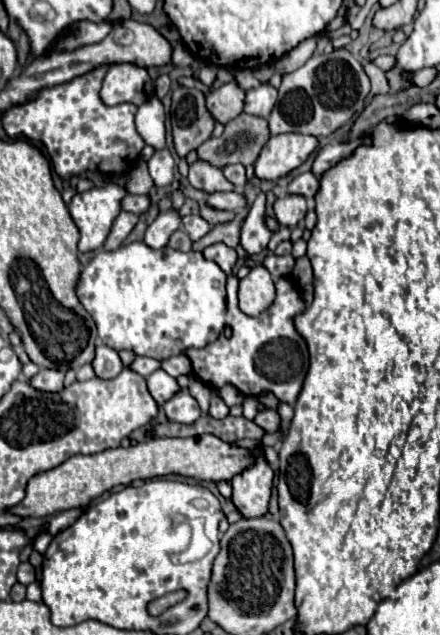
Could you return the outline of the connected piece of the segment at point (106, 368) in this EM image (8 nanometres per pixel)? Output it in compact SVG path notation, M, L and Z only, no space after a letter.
M100 344L96 348L96 358L92 362L92 368L98 378L116 378L122 372L122 360L116 350Z

